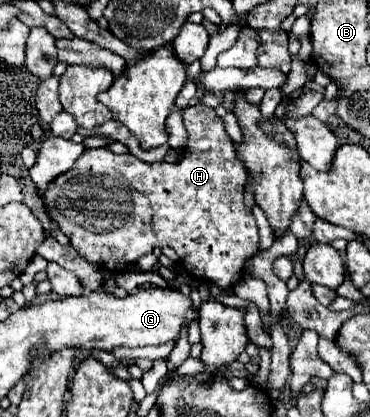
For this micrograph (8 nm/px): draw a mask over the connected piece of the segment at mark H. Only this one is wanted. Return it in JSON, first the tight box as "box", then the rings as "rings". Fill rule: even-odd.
{"box":[44,103,258,289],"rings":[[[200,103],[192,105],[192,107],[186,107],[186,109],[182,109],[182,121],[184,121],[184,127],[188,131],[188,143],[186,143],[182,159],[178,163],[144,163],[144,161],[140,161],[138,157],[134,157],[130,153],[116,155],[106,147],[86,149],[84,155],[80,155],[80,159],[76,161],[76,167],[72,167],[72,171],[66,171],[64,175],[60,175],[60,179],[56,179],[56,183],[52,183],[52,187],[44,193],[44,203],[46,203],[50,219],[60,225],[60,229],[70,239],[70,243],[80,251],[80,255],[84,255],[92,263],[100,263],[100,267],[104,271],[108,271],[110,275],[122,273],[126,267],[136,263],[142,255],[152,253],[154,247],[172,247],[174,251],[182,251],[182,265],[194,279],[212,281],[214,285],[226,289],[226,287],[234,285],[234,281],[240,273],[240,265],[244,265],[248,257],[258,253],[256,221],[254,221],[254,215],[244,205],[244,183],[248,181],[248,175],[244,175],[244,167],[240,167],[240,161],[236,159],[236,147],[234,147],[232,139],[226,135],[224,123],[220,121],[220,117],[216,115],[214,109],[210,109],[206,105],[200,105]]]}

